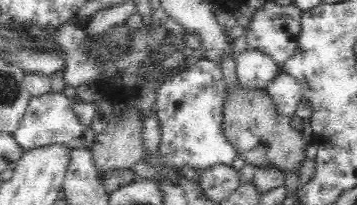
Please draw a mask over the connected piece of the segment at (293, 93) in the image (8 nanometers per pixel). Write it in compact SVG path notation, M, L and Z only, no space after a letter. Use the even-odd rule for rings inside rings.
M282 70L279 71L266 92L280 116L291 118L296 115L297 106L303 98L303 92L301 86L290 74Z

